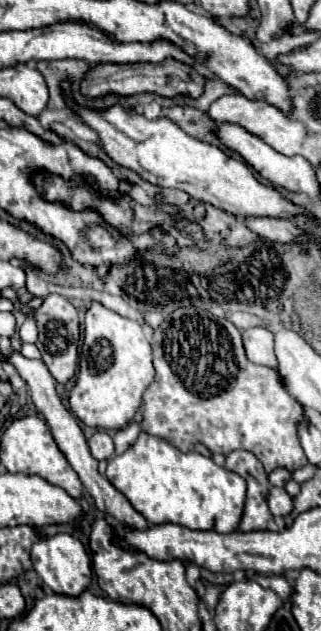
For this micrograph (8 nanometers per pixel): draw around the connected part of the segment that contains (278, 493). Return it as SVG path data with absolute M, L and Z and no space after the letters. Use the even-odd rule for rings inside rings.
M269 488L269 510L273 516L287 516L293 510L293 498L285 492L285 488Z

